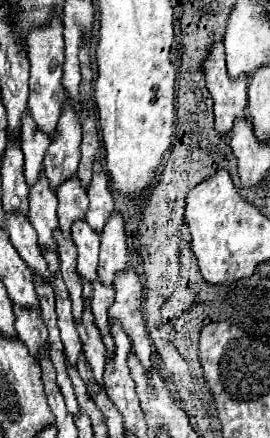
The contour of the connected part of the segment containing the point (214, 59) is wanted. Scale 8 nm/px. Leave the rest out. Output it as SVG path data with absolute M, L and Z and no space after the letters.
M215 42L203 60L203 74L207 90L213 98L215 128L219 134L227 134L237 116L245 116L247 106L247 76L231 78L225 68L223 44Z

